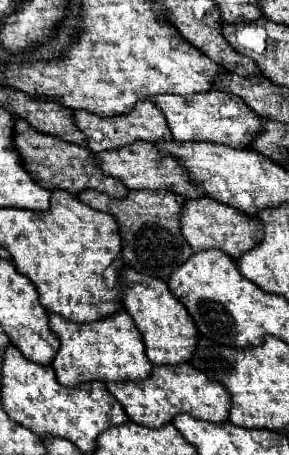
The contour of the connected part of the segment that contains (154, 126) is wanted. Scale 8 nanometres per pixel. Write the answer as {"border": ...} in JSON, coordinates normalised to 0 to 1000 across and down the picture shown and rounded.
{"border":[[[481,220],[467,237],[446,251],[426,255],[329,255],[315,246],[253,246],[253,264],[266,281],[301,299],[301,321],[315,334],[363,334],[419,321],[446,321],[467,308],[502,308],[502,312],[550,312],[550,308],[592,308],[592,290],[578,281],[564,246],[522,224],[522,220]]]}

